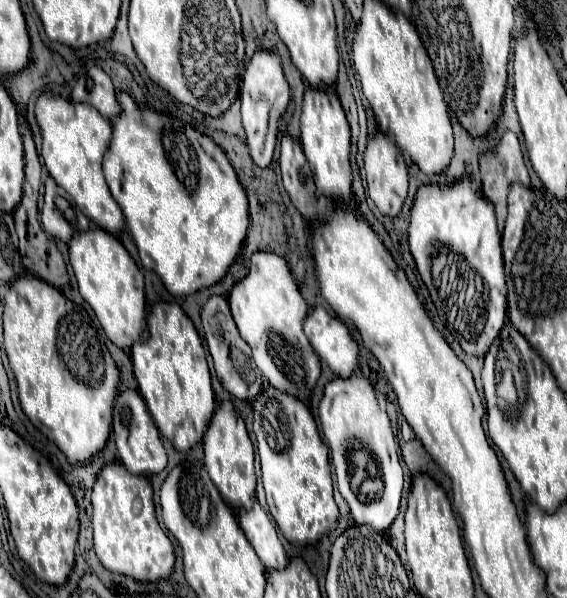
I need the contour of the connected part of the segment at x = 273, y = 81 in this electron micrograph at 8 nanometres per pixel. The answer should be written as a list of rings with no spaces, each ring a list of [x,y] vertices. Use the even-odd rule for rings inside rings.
[[[267,49],[255,51],[255,55],[251,57],[251,61],[245,69],[239,99],[241,99],[241,115],[243,115],[245,133],[247,133],[245,141],[249,145],[249,153],[253,157],[255,165],[267,167],[271,163],[275,141],[277,141],[279,117],[287,111],[287,105],[289,105],[289,99],[291,99],[279,53],[267,51]]]

